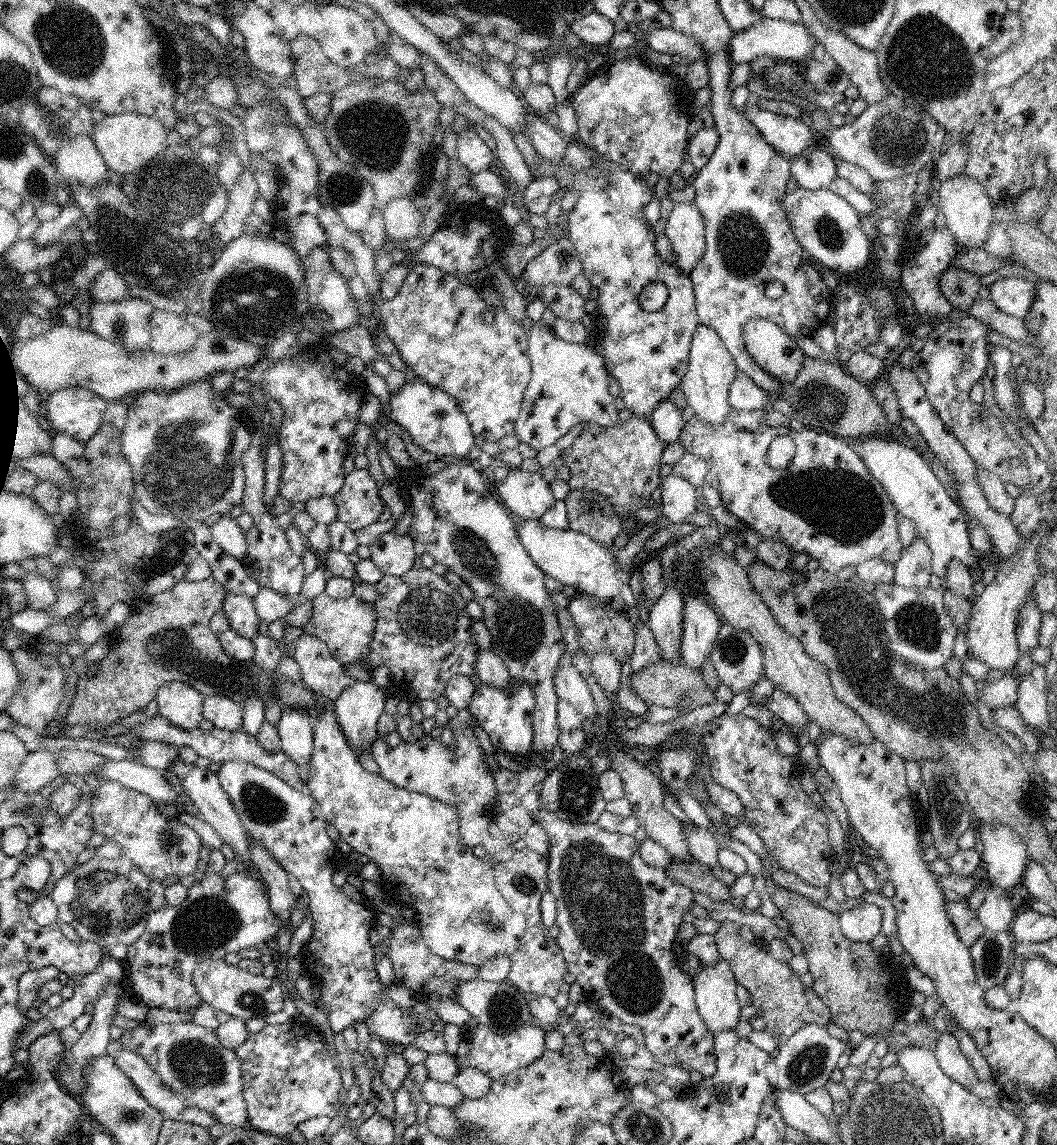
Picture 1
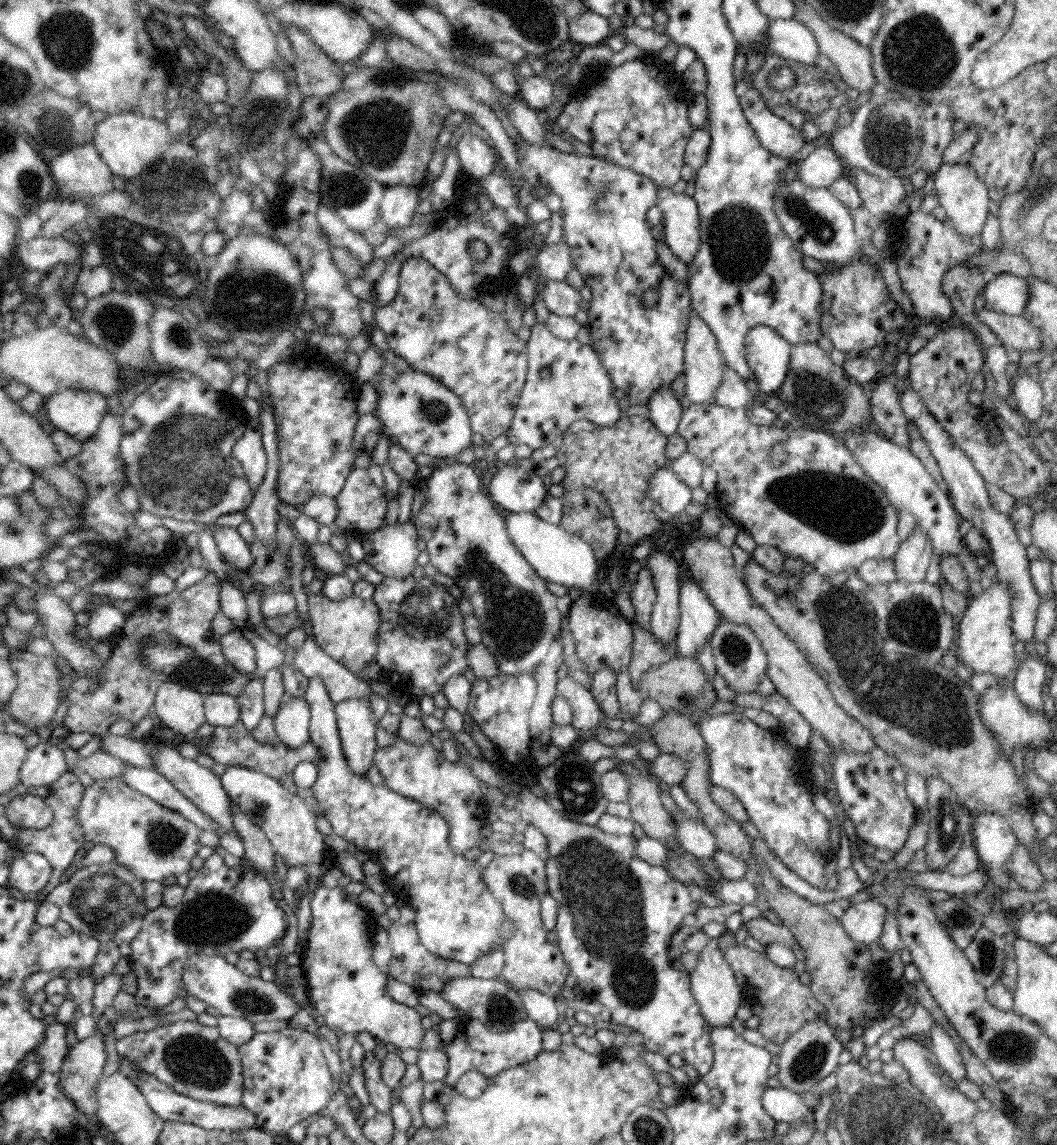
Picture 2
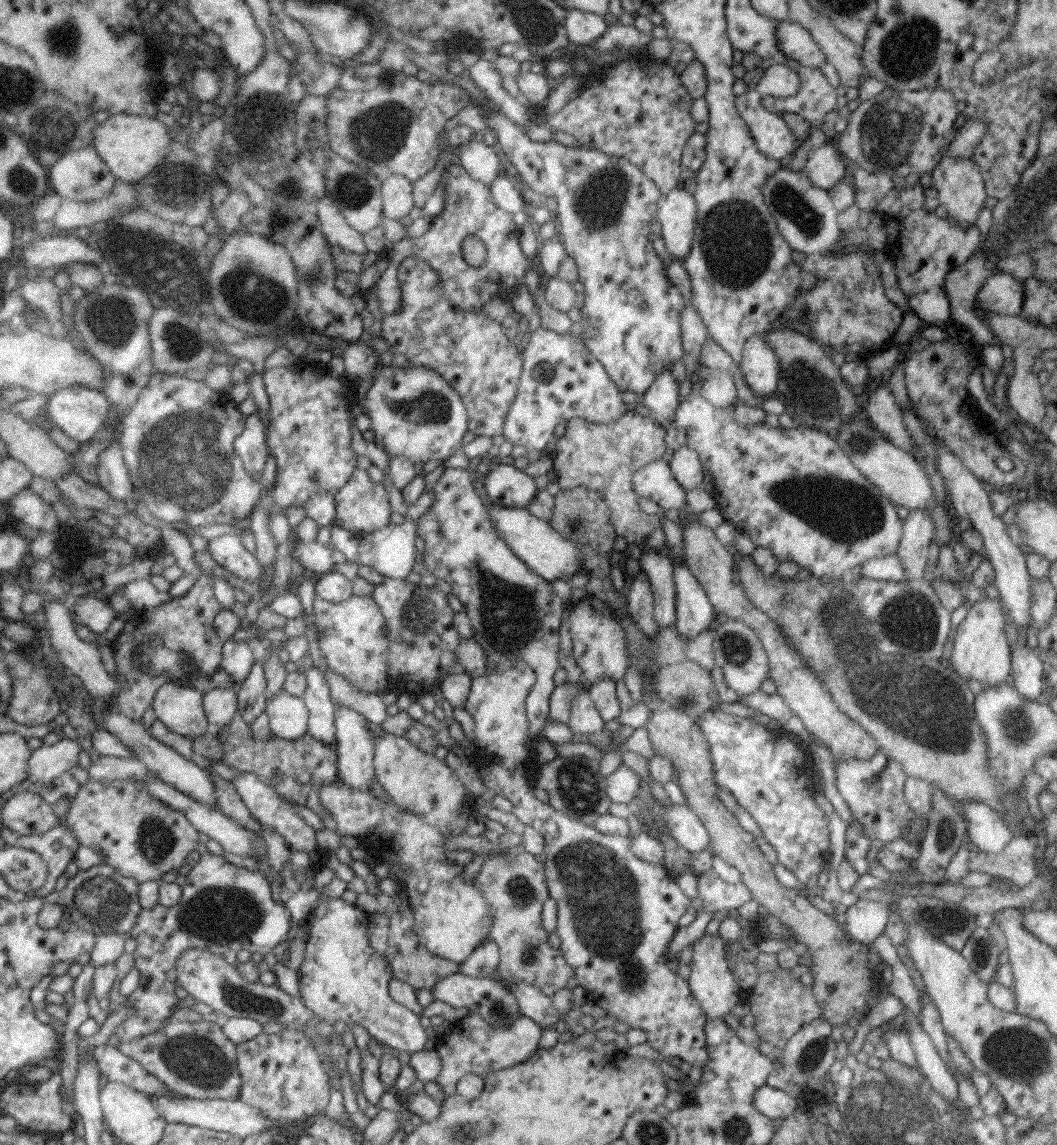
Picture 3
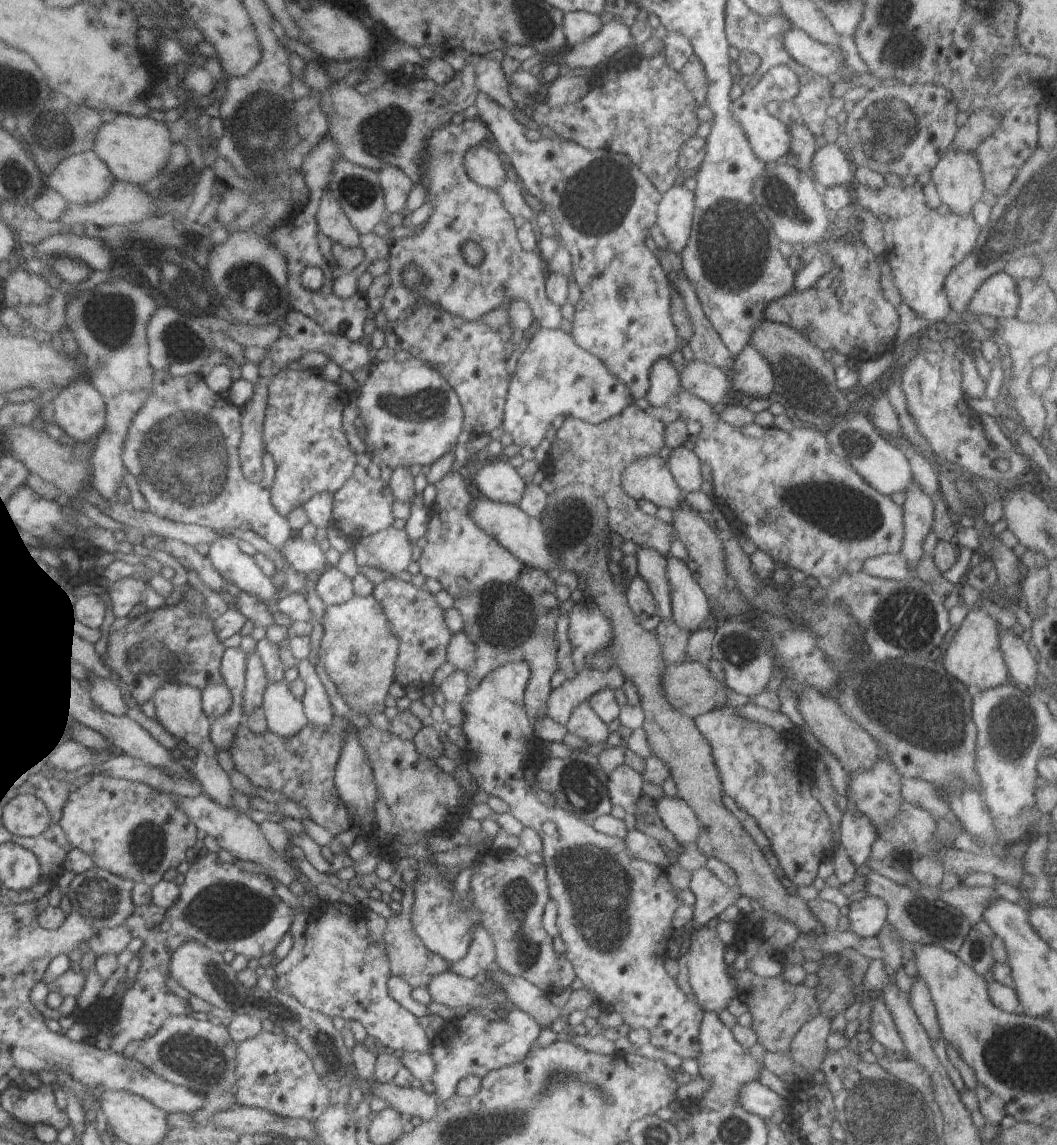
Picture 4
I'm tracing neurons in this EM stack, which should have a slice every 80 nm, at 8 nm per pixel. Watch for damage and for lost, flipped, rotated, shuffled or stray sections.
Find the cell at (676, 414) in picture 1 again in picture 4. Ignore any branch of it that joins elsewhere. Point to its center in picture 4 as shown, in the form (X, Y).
(663, 383)

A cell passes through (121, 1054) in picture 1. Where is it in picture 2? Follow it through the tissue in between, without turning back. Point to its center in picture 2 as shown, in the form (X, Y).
(170, 1107)

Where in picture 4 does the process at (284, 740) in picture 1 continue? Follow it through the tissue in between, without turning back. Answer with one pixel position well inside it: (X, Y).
(285, 714)

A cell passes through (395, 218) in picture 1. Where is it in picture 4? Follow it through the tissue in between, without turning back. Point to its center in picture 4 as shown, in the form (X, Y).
(396, 185)

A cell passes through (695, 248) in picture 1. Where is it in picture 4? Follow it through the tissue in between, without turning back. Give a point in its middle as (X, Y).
(675, 213)

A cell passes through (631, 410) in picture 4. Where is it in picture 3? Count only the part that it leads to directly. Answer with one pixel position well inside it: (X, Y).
(604, 457)

